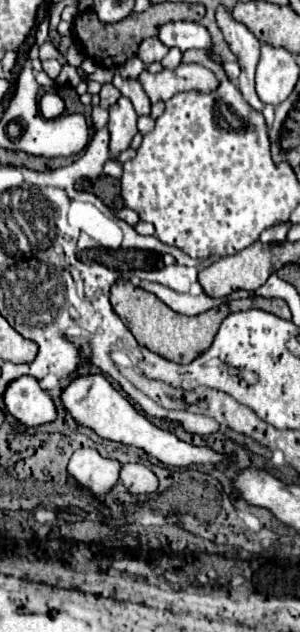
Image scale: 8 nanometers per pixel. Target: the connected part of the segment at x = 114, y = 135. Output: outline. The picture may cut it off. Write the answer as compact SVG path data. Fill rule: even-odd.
M120 97L112 105L108 131L110 131L110 151L114 155L118 155L120 151L130 147L132 137L138 133L136 119L138 119L138 115L136 115L136 111L134 111L128 97Z

